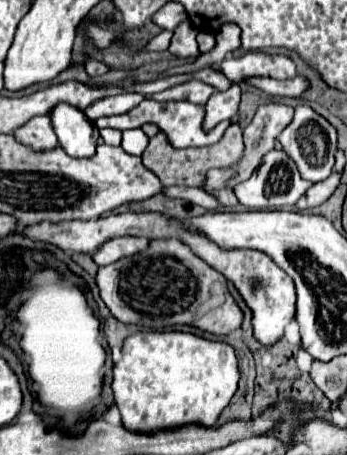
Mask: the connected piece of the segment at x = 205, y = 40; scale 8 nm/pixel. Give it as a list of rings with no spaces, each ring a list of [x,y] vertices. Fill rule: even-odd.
[[[201,30],[196,39],[201,53],[206,53],[212,49],[212,46],[215,46],[215,37],[211,32],[202,32]]]

